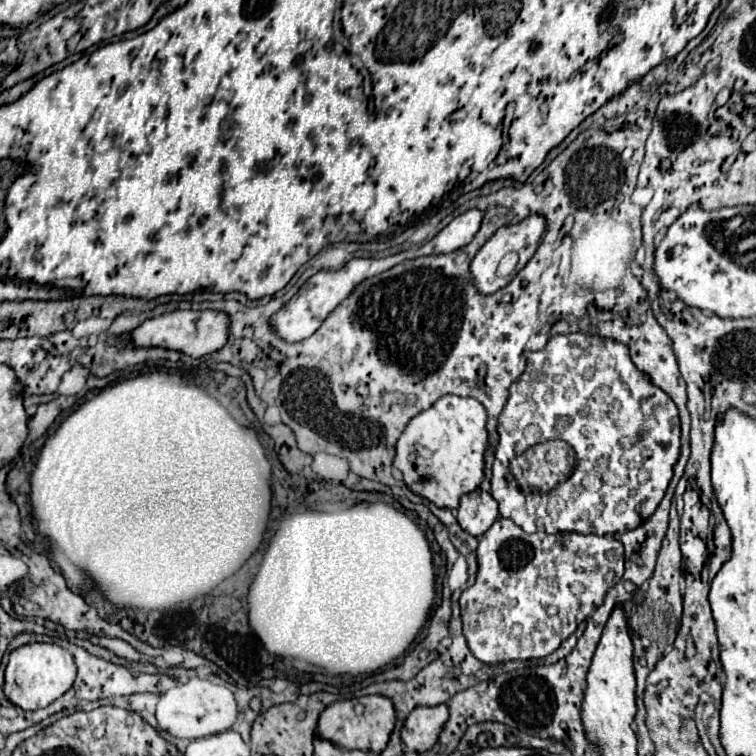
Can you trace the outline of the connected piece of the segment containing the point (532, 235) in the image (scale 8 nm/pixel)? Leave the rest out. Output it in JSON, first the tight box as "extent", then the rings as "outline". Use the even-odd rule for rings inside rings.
{"extent":[470,214,546,294],"outline":[[[536,214],[524,218],[524,220],[516,222],[516,224],[508,224],[508,226],[498,228],[498,230],[488,238],[488,242],[476,252],[476,256],[474,256],[472,262],[470,262],[470,276],[472,276],[472,282],[474,282],[476,290],[478,290],[480,294],[494,294],[496,290],[504,288],[504,286],[514,278],[514,274],[510,274],[510,276],[506,276],[506,278],[498,278],[498,276],[496,276],[496,266],[498,266],[498,262],[502,260],[502,256],[508,254],[508,252],[516,252],[516,254],[520,256],[518,266],[516,266],[516,272],[520,272],[520,270],[526,266],[526,262],[532,258],[532,254],[536,252],[536,246],[538,246],[538,242],[540,242],[544,230],[546,230],[546,222],[544,222],[544,218],[540,218],[540,216],[536,216]]]}

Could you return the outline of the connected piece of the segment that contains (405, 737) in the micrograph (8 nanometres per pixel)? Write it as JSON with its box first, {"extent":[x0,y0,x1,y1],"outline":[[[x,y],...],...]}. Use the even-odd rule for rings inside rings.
{"extent":[402,706,448,752],"outline":[[[416,706],[402,726],[402,742],[412,752],[426,752],[436,744],[444,722],[448,720],[448,706]]]}

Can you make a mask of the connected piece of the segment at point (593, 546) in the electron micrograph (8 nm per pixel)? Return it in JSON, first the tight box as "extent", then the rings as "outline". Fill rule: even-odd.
{"extent":[460,516,624,664],"outline":[[[502,516],[480,536],[476,554],[478,576],[476,582],[462,592],[460,610],[468,648],[484,664],[546,658],[602,604],[606,590],[624,574],[624,548],[614,536],[576,532],[546,534],[544,530],[526,534],[520,526]]]}

